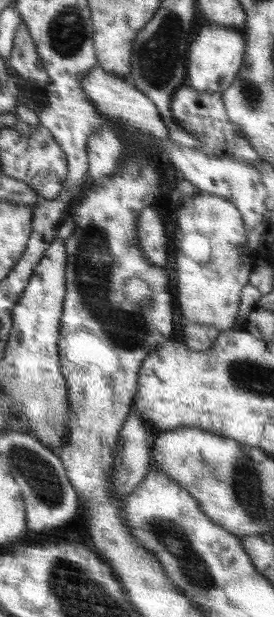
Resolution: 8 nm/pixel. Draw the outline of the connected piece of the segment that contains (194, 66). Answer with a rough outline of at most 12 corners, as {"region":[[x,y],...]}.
{"region":[[205,24],[186,81],[221,93],[245,60],[241,29]]}

